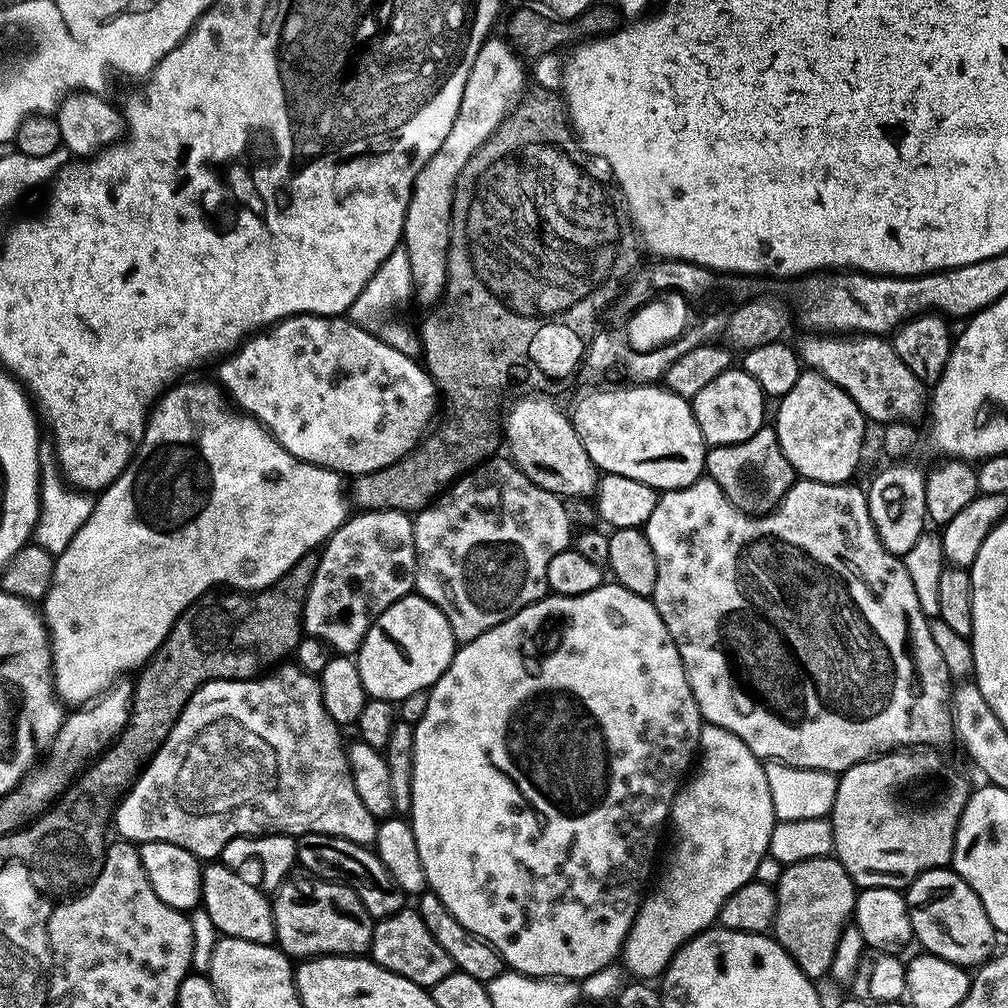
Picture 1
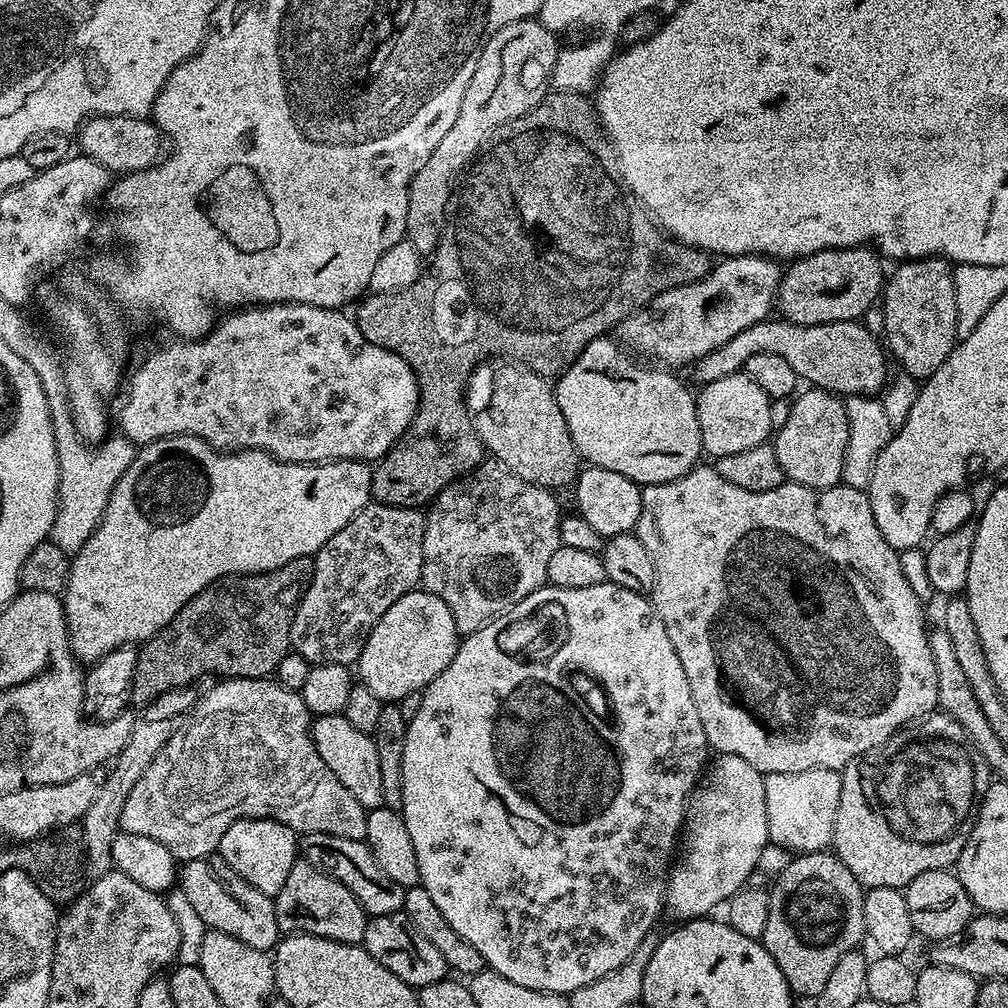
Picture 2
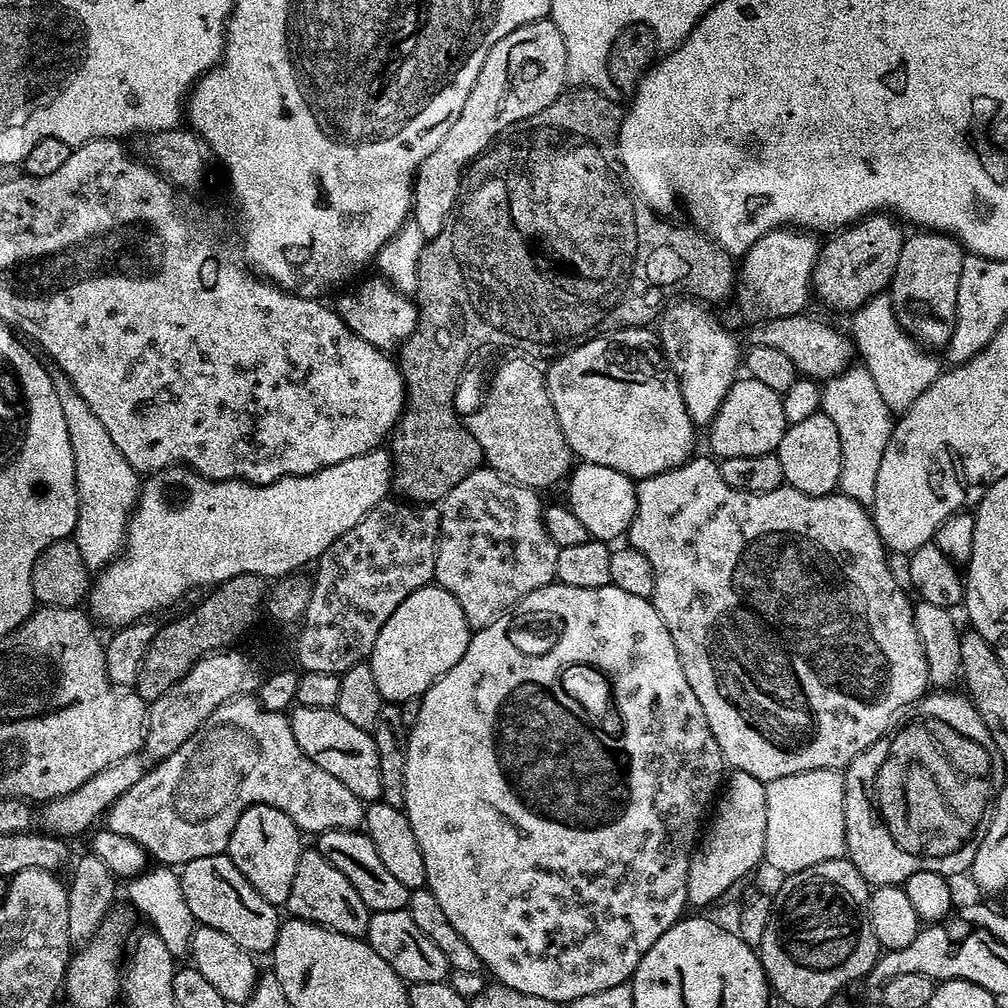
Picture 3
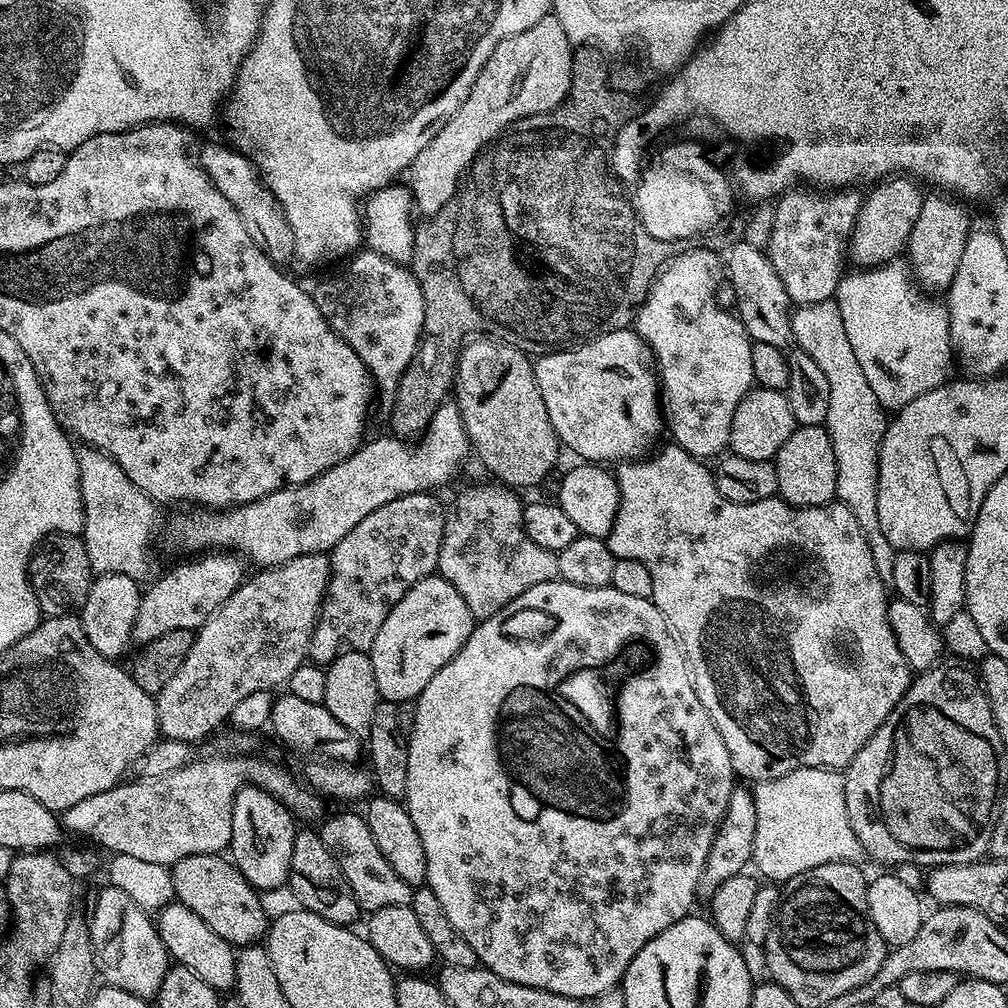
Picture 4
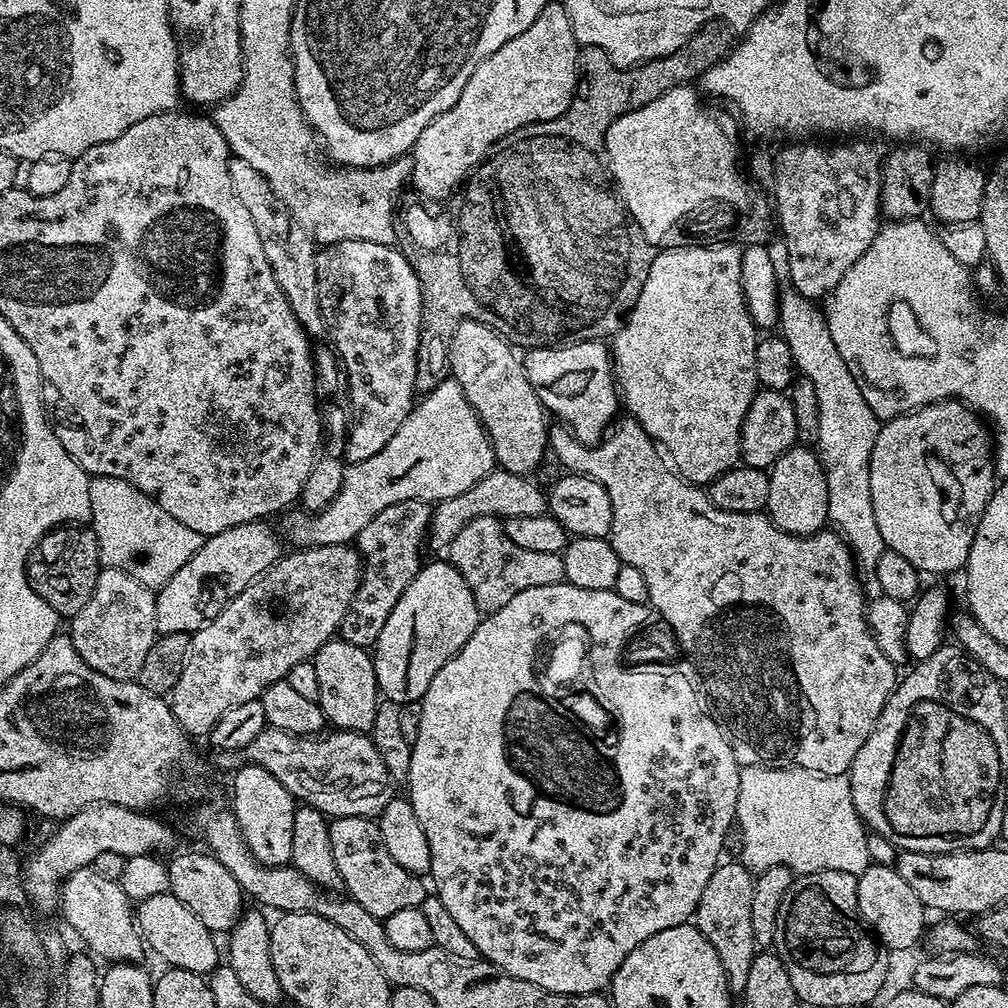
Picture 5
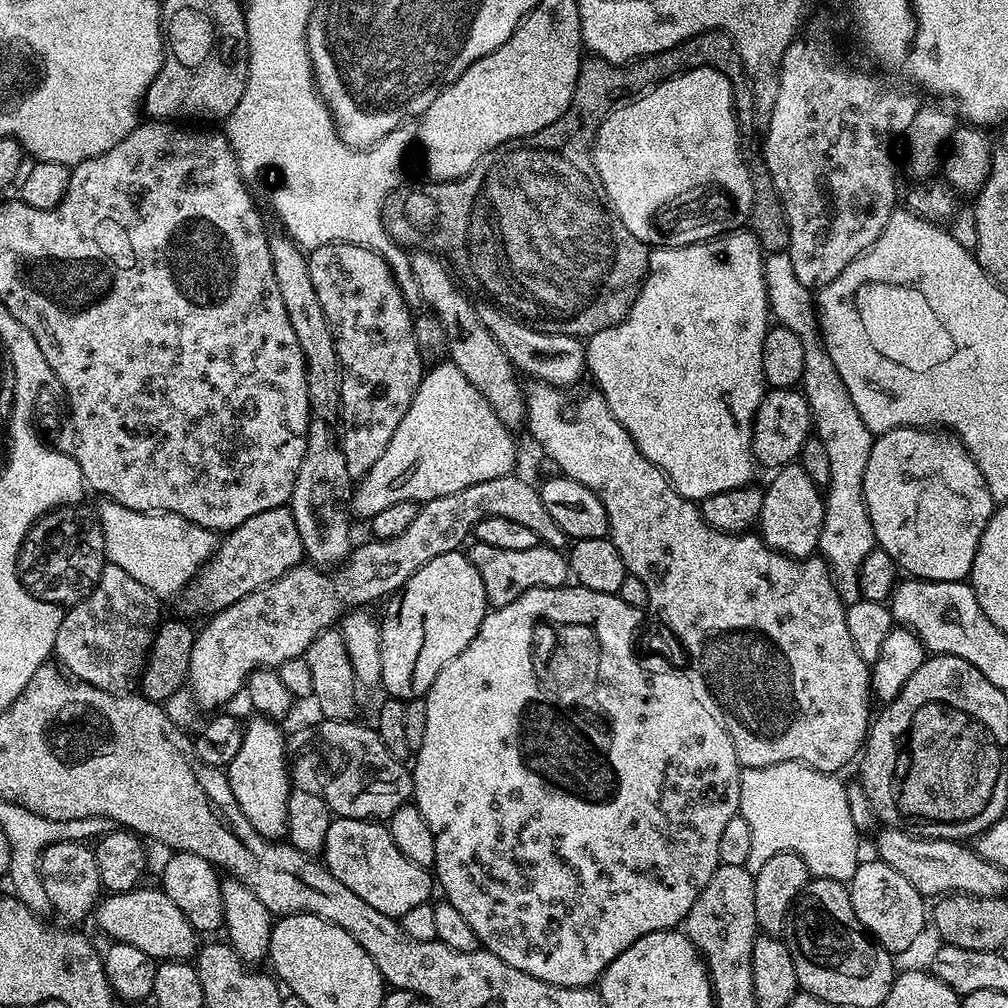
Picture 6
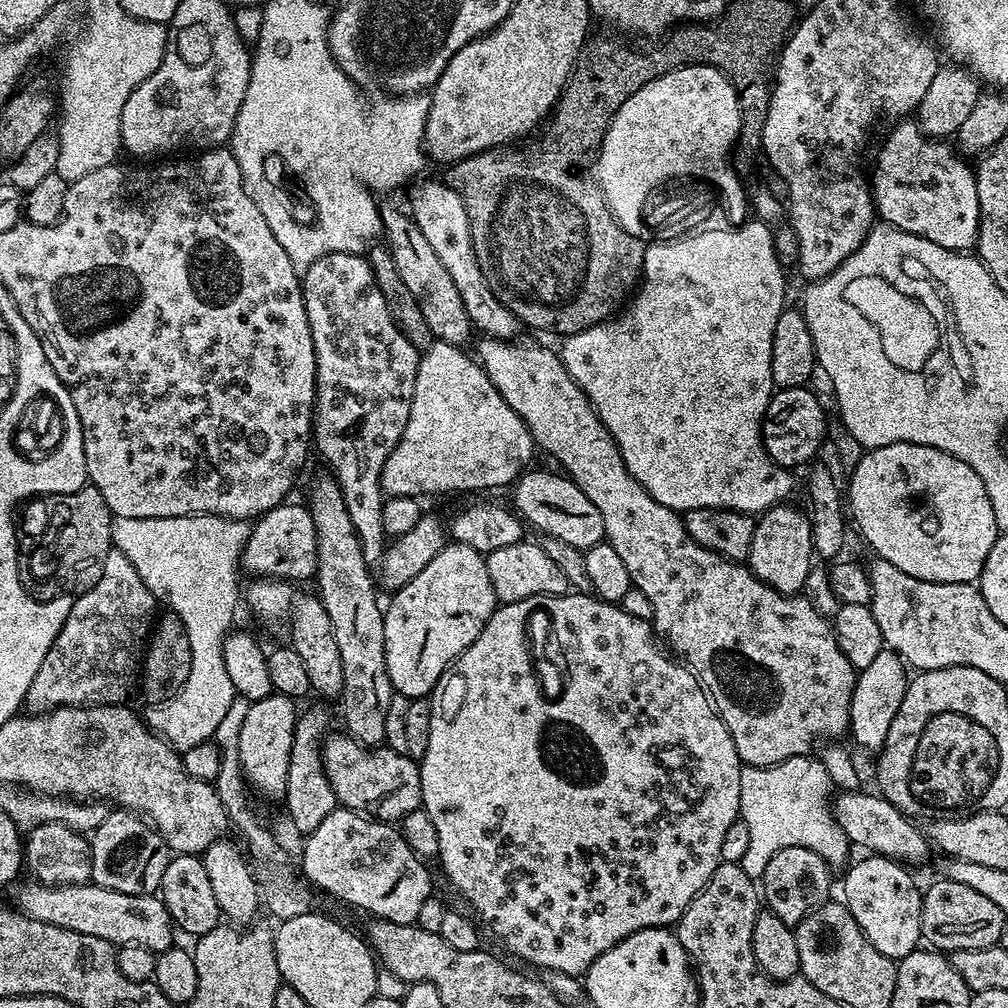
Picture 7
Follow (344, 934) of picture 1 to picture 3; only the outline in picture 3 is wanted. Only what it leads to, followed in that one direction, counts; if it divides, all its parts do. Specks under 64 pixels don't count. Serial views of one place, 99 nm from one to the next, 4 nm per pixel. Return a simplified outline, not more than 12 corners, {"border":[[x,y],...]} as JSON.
{"border":[[301,851],[287,911],[363,937],[370,915],[338,866]]}

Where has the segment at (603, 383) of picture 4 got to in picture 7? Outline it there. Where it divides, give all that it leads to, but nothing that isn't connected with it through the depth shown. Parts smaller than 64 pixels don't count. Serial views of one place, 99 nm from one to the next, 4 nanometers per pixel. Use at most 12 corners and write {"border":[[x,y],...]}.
{"border":[[413,183],[412,221],[446,266],[473,329],[514,340],[522,321],[496,297],[464,199]]}

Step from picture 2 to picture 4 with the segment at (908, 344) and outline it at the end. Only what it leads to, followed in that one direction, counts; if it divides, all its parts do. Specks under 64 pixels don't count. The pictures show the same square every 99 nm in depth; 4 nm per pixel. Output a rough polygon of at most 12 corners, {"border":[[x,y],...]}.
{"border":[[925,195],[906,264],[929,293],[947,293],[966,249],[968,212]]}

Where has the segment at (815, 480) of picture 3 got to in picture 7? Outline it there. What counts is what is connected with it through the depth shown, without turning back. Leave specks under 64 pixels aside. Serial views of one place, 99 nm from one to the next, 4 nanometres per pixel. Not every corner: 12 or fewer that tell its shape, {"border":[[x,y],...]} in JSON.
{"border":[[759,513],[747,568],[784,596],[814,567],[811,519]]}

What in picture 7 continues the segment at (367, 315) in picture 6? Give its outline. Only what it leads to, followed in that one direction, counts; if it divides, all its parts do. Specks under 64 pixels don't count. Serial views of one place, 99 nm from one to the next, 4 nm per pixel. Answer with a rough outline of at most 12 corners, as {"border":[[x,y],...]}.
{"border":[[359,252],[302,272],[314,448],[364,561],[421,349]]}

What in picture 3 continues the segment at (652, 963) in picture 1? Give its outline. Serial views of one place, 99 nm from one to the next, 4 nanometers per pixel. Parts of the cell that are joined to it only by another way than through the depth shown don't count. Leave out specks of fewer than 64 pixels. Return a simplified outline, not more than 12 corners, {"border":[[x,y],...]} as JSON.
{"border":[[733,771],[692,854],[688,902],[764,860],[765,781]]}

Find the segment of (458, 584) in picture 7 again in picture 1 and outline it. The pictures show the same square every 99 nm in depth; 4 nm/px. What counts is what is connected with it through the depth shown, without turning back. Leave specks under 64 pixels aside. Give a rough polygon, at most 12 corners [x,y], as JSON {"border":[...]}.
{"border":[[409,594],[379,612],[354,659],[371,699],[431,689],[458,641]]}

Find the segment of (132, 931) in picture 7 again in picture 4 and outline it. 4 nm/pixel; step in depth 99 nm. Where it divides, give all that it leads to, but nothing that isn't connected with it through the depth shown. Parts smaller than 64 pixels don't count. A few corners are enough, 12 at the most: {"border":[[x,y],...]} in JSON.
{"border":[[173,902],[154,920],[169,957],[217,990],[236,982],[237,949]]}

